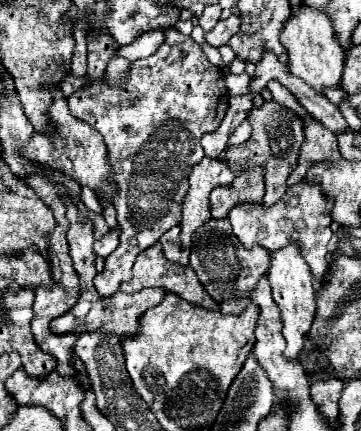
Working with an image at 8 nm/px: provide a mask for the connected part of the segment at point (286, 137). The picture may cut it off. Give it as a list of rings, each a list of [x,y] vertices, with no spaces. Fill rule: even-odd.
[[[266,100],[262,106],[252,106],[248,112],[248,120],[252,124],[252,136],[240,146],[230,146],[226,150],[226,162],[234,168],[248,168],[248,164],[264,164],[266,170],[266,194],[264,194],[264,204],[276,204],[280,200],[280,194],[286,192],[286,178],[290,172],[296,168],[298,152],[304,140],[304,130],[300,118],[284,106],[280,106],[274,100]]]

